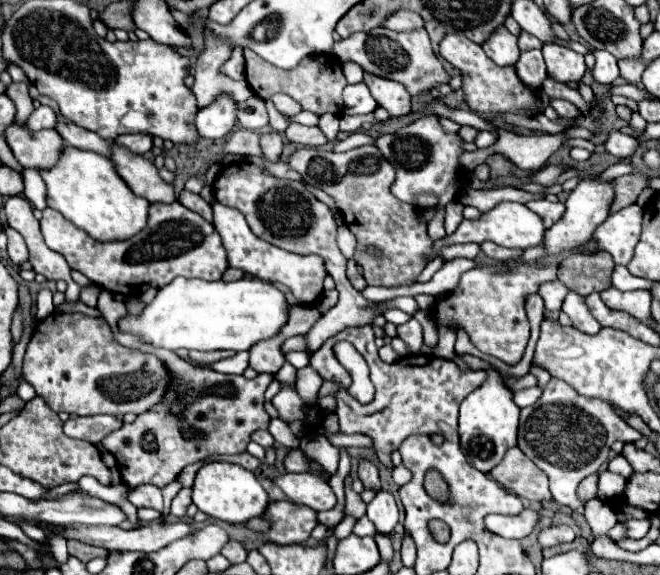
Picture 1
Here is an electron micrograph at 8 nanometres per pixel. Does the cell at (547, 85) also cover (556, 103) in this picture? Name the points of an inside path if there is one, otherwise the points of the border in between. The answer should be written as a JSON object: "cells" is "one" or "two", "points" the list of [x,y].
{"cells":"two","points":[[551,100],[552,98],[561,98],[561,100],[572,102],[581,110],[583,118]]}

